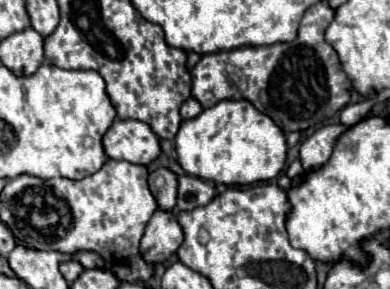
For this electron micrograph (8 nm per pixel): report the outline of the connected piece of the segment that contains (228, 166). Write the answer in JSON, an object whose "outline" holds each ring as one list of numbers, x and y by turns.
{"outline":[[220,101,210,109,204,109,196,119,188,119,180,125,180,131,174,139,176,161,180,167,198,179,216,183,216,185,252,185,258,181,274,179,286,165,286,139,276,123,252,107,246,101]]}

